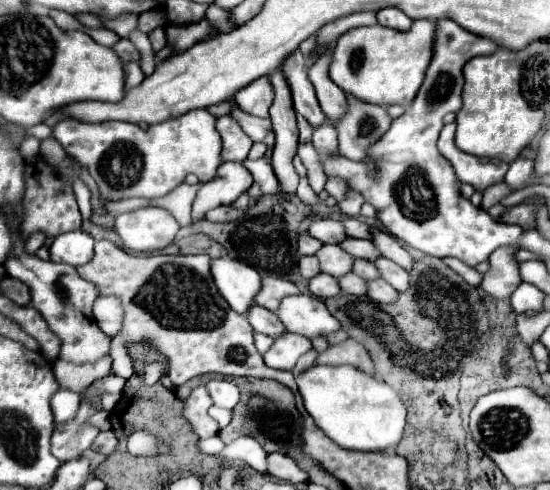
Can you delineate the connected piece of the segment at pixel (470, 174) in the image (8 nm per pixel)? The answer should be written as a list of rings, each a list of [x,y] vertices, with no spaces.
[[[456,123],[444,125],[438,139],[438,149],[452,163],[458,179],[462,183],[470,183],[476,191],[482,191],[492,183],[504,181],[508,163],[498,159],[478,159],[474,155],[466,155],[454,145],[454,131],[456,131]]]

